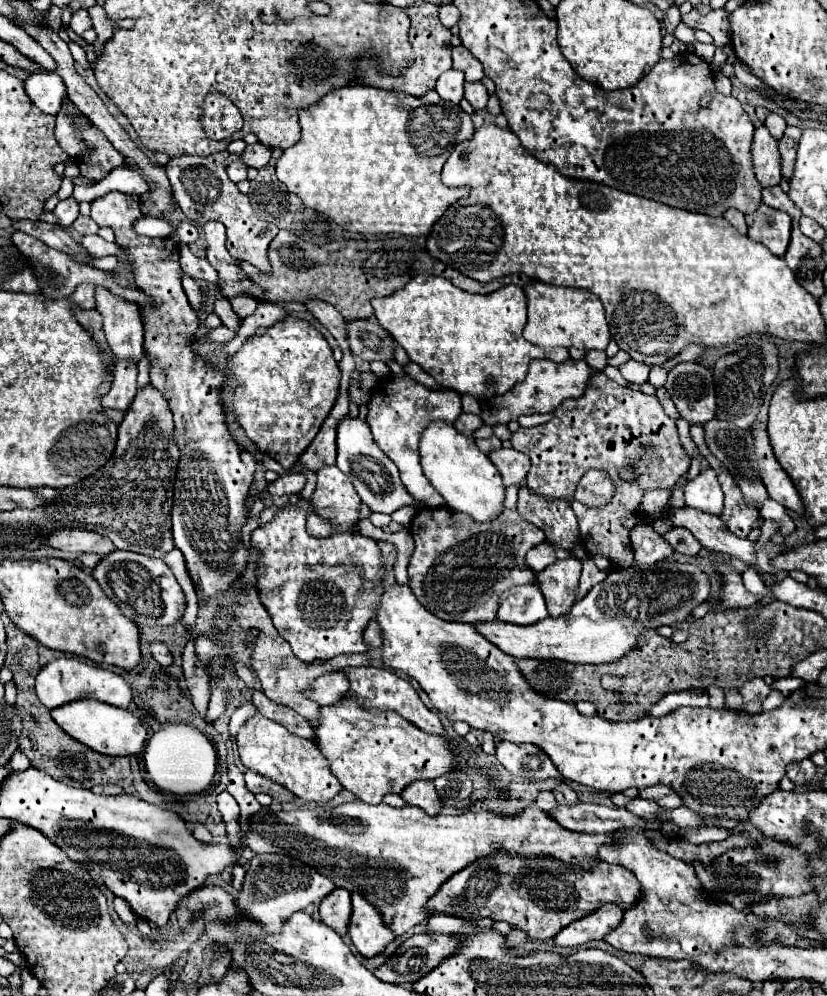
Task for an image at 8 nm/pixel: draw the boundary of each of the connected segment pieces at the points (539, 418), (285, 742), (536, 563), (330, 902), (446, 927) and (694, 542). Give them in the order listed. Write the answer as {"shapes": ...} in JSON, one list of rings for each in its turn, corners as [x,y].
{"shapes":[[[[534,414],[534,415],[522,415],[518,418],[518,423],[521,427],[530,428],[540,424],[547,423],[552,419],[553,414]]],[[[260,713],[248,717],[236,735],[236,743],[240,761],[246,769],[280,783],[308,803],[326,803],[342,791],[342,785],[330,771],[330,763],[322,763],[322,755],[314,743],[292,735],[286,727]]],[[[544,541],[542,545],[530,549],[528,555],[526,555],[526,563],[530,565],[530,569],[534,569],[534,573],[544,571],[544,569],[546,569],[548,565],[552,565],[556,559],[558,559],[558,557],[556,557],[554,547],[552,547],[550,543],[546,543],[546,541]]],[[[334,889],[326,895],[320,903],[322,921],[338,933],[346,933],[348,927],[348,913],[352,911],[350,893],[346,889]]],[[[432,915],[426,925],[428,931],[444,931],[444,933],[471,934],[476,931],[472,921],[458,919],[458,917],[446,917],[446,915]]],[[[674,527],[670,529],[664,539],[674,547],[674,551],[684,553],[684,555],[698,555],[702,545],[698,543],[698,539],[694,539],[694,535],[682,527]]]]}

